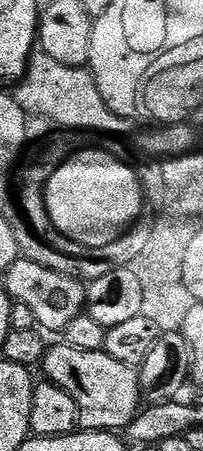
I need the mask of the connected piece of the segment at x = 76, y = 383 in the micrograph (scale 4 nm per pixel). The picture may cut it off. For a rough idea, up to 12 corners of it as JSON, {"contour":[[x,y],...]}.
{"contour":[[58,342],[44,379],[75,398],[82,429],[128,429],[138,369]]}

